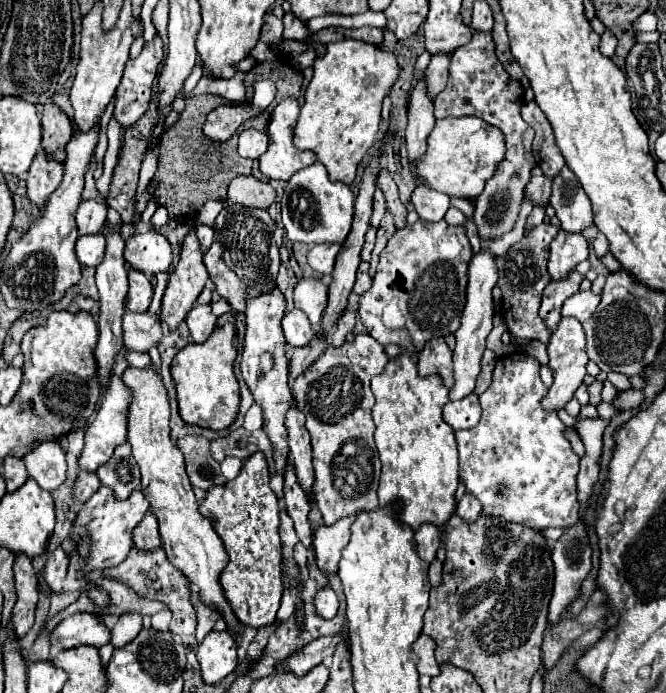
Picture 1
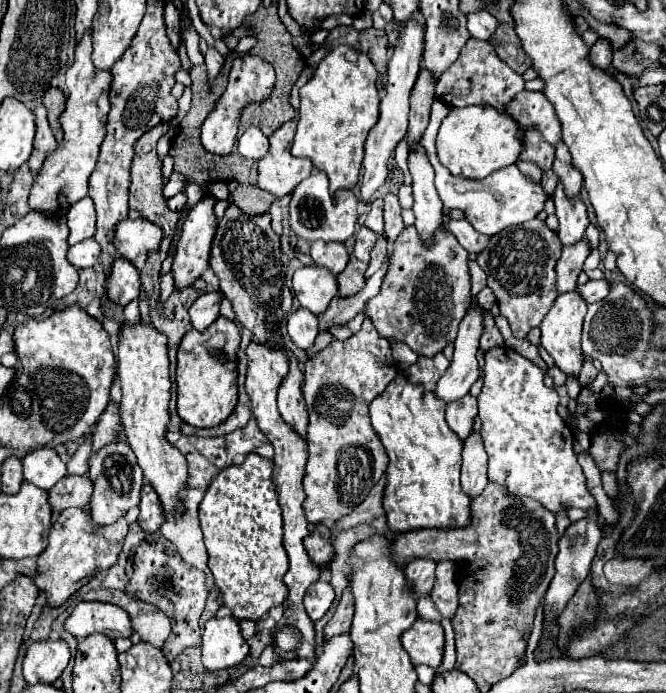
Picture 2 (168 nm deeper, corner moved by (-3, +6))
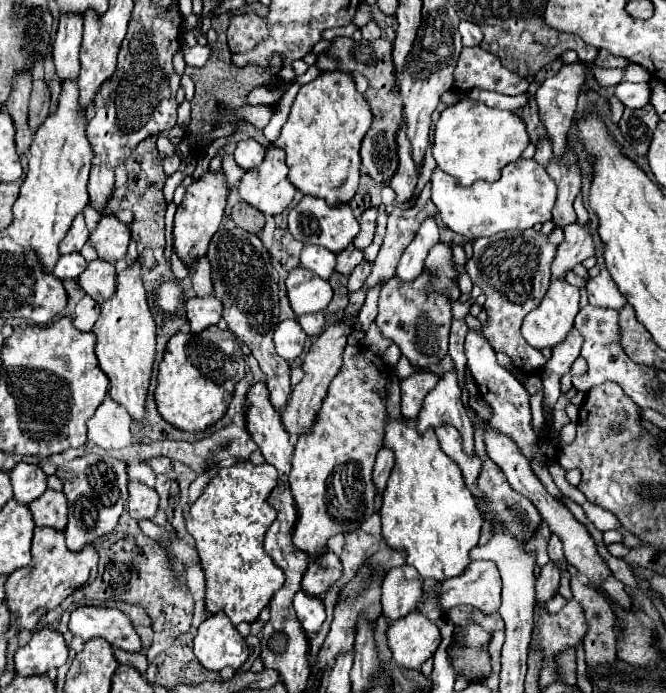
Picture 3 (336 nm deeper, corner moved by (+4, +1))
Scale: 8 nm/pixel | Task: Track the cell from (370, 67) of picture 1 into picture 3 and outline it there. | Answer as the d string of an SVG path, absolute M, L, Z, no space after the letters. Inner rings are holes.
M338 69L322 71L314 81L300 87L300 91L292 103L290 117L288 117L286 125L282 127L280 139L274 143L276 147L282 147L286 151L286 165L290 169L288 179L296 185L296 189L300 189L306 195L322 197L330 205L348 203L354 197L356 187L358 187L360 143L362 143L366 131L370 129L370 121L372 121L372 115L370 115L370 107L368 107L364 95L356 91L354 79L344 71L338 71Z

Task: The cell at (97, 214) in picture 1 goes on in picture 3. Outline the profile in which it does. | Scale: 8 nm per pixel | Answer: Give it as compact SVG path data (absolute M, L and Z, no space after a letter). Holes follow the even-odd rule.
M78 213L70 231L66 233L66 237L60 241L60 253L72 253L72 251L80 251L84 247L84 243L90 237L90 229L86 227L84 221L84 213Z

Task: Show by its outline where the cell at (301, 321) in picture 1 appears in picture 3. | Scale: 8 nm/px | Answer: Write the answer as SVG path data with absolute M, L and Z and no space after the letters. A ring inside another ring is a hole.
M286 319L278 325L278 331L274 333L276 353L286 361L294 361L302 355L306 339L308 339L308 335L300 327L298 319Z

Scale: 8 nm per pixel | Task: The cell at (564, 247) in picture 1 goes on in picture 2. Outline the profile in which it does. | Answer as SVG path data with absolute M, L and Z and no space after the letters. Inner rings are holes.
M557 182L557 188L553 192L553 202L557 208L557 218L559 218L557 234L561 242L563 244L579 242L585 234L585 228L589 226L585 202L581 200L581 196L567 196L561 182Z

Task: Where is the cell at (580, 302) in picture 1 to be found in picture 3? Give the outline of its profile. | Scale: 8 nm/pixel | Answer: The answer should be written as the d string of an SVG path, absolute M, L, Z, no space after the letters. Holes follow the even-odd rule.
M602 269L596 277L592 277L586 283L588 291L588 303L596 307L612 307L612 309L622 309L626 299L620 295L618 287L614 285L608 269Z

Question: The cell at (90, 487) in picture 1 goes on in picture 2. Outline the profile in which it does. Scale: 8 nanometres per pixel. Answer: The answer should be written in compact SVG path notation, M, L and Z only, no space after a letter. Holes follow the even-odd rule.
M65 476L57 486L49 490L49 504L53 512L63 512L65 508L85 508L89 504L93 486L87 476Z

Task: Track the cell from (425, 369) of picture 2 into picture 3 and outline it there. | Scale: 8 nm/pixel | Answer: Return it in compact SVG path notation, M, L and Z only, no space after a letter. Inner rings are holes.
M432 371L426 373L418 373L418 375L410 375L402 381L402 415L408 419L416 419L420 409L422 409L422 401L426 397L426 393L438 383L438 375Z

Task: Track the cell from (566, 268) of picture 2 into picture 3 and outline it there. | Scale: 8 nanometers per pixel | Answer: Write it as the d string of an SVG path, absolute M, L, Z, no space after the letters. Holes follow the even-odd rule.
M572 223L564 229L564 241L558 245L556 259L552 263L552 279L566 279L566 273L572 271L578 263L594 255L594 241L586 227Z

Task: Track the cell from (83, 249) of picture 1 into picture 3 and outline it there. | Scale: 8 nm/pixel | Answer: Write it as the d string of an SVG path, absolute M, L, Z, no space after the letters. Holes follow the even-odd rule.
M74 251L58 259L54 267L54 275L58 279L78 279L78 275L82 275L84 269L86 269L86 259L82 257L82 253Z

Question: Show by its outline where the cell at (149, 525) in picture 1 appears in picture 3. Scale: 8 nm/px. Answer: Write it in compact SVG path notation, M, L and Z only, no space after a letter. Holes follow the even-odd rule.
M134 479L128 483L128 491L130 491L130 499L128 499L130 517L136 523L140 523L142 519L152 519L158 511L158 493Z

